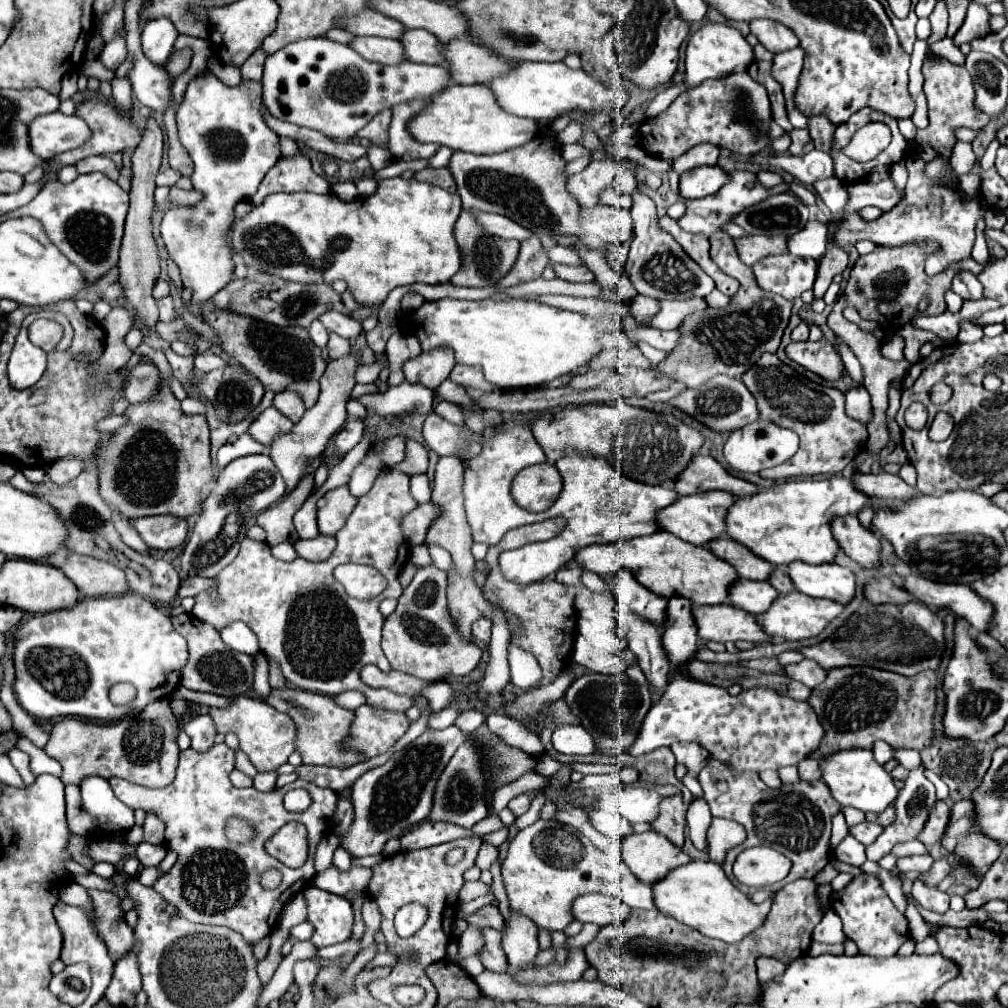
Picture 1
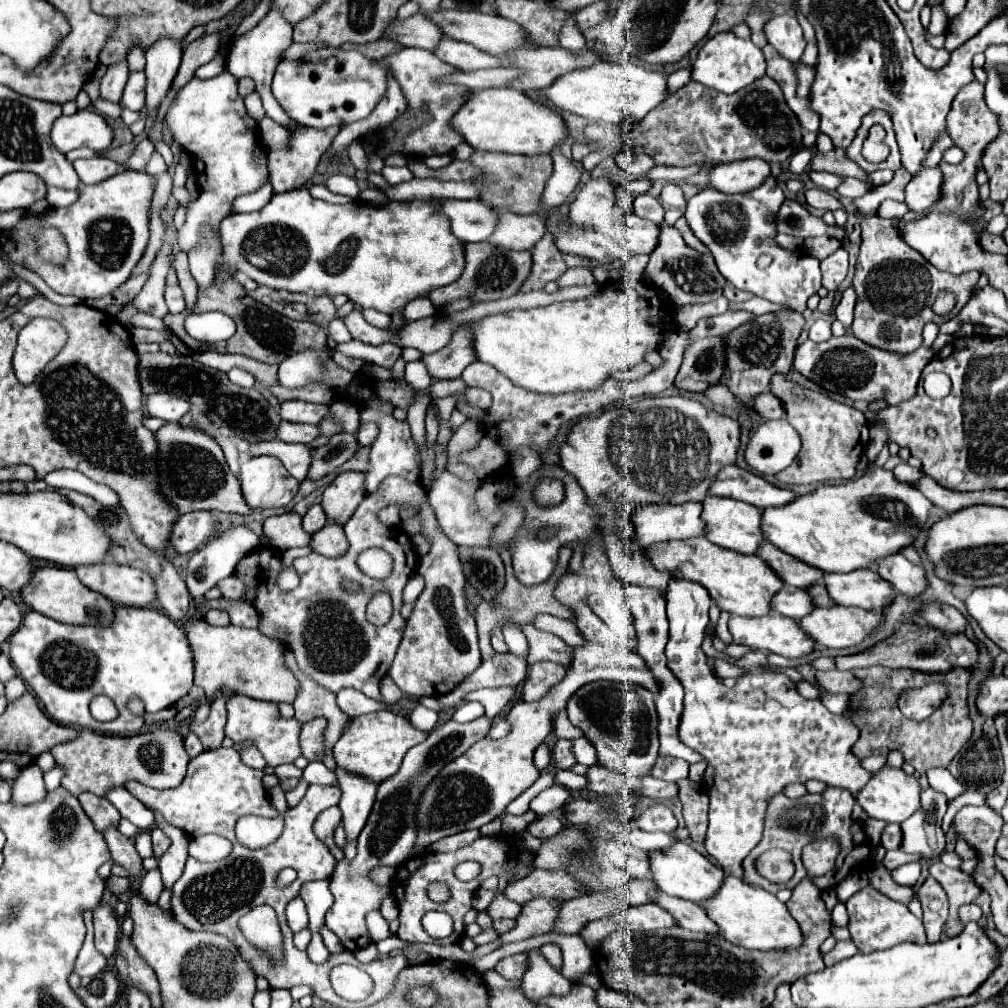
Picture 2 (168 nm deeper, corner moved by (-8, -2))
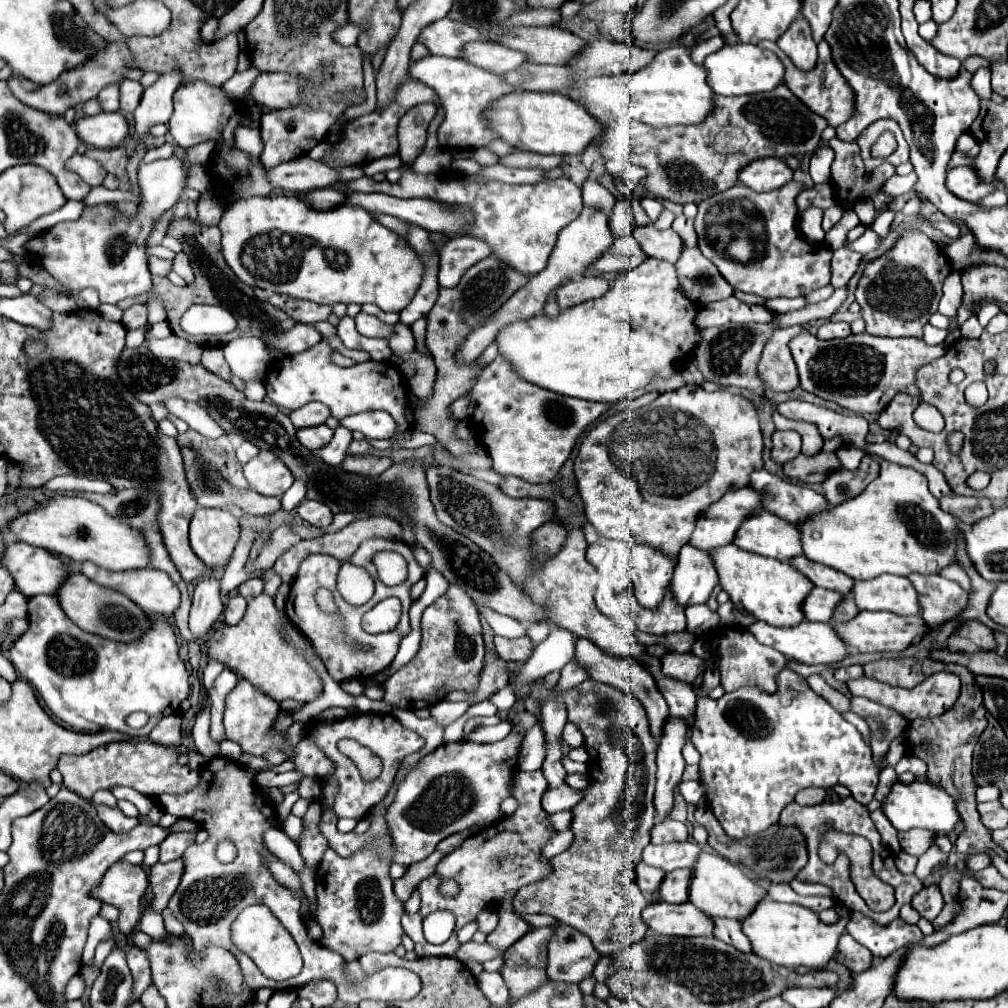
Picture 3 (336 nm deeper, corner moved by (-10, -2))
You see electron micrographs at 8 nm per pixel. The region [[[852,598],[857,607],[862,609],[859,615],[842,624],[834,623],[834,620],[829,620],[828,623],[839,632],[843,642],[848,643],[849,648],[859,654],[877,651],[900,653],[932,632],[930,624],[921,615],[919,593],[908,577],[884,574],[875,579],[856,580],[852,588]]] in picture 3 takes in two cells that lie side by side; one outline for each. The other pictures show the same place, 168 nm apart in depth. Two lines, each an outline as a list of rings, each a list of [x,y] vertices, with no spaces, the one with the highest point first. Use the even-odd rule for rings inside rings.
[[[884,574],[875,579],[856,580],[852,598],[862,610],[887,611],[901,616],[922,613],[919,593],[908,577]]]
[[[861,610],[851,621],[838,624],[834,620],[828,622],[839,632],[843,642],[848,643],[849,648],[857,651],[859,654],[877,653],[877,651],[889,651],[888,653],[900,653],[907,648],[923,640],[927,634],[932,632],[930,624],[923,620],[921,614],[913,616],[894,615],[887,611],[869,611]]]

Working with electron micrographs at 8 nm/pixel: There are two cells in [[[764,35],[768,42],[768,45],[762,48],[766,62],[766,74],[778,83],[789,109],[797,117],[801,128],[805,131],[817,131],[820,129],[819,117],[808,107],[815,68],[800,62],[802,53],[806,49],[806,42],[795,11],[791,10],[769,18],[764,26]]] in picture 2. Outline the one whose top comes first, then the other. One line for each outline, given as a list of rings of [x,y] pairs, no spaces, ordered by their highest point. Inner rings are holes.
[[[795,11],[769,18],[764,26],[764,35],[768,44],[771,44],[781,57],[792,62],[800,62],[806,42]]]
[[[771,44],[765,45],[762,53],[766,62],[766,74],[778,83],[789,109],[797,117],[801,128],[805,131],[820,129],[819,117],[808,107],[815,68],[781,57]]]

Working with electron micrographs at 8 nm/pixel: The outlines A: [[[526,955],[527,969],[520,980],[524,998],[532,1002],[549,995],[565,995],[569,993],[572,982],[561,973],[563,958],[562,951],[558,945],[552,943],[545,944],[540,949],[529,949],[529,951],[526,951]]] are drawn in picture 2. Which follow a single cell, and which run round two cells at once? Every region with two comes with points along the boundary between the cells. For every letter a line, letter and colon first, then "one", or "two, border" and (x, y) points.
A: two, border (540, 949), (540, 953), (544, 958), (559, 970)

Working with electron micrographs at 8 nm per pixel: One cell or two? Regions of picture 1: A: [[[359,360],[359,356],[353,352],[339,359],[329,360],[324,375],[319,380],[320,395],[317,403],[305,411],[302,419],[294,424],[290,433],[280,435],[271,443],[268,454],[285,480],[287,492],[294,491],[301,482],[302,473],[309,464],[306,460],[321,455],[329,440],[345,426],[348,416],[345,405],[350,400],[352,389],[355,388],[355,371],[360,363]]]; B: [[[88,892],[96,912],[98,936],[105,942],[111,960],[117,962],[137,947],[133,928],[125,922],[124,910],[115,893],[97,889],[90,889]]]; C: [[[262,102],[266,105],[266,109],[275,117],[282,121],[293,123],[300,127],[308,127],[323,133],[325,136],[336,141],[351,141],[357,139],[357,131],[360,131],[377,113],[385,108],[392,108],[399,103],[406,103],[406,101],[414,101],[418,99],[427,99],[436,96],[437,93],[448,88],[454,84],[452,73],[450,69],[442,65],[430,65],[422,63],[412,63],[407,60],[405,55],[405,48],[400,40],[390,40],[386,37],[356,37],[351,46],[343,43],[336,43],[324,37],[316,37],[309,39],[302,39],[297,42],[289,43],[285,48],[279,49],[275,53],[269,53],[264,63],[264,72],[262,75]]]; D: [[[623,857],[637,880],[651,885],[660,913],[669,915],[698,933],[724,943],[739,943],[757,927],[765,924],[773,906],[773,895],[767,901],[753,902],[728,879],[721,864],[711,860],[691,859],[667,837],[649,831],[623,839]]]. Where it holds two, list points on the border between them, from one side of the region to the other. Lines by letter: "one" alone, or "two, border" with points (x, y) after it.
A: one
B: one
C: two, border (350, 47), (364, 58), (382, 64), (397, 64), (406, 60)
D: two, border (693, 859), (670, 871), (652, 886)

